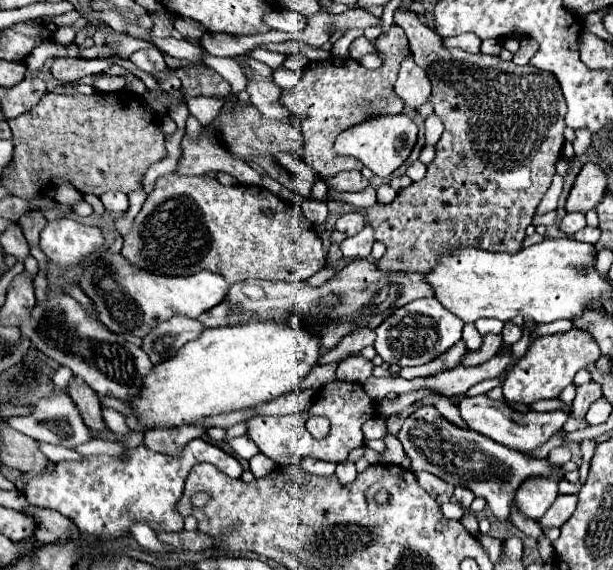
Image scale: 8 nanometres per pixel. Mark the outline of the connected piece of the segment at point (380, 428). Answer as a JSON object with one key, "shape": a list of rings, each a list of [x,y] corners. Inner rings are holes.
{"shape":[[[374,416],[374,420],[368,420],[368,422],[366,422],[366,428],[362,428],[362,430],[364,430],[366,440],[374,440],[374,438],[384,440],[384,438],[388,436],[386,420],[384,420],[384,418],[380,418],[380,416]]]}

